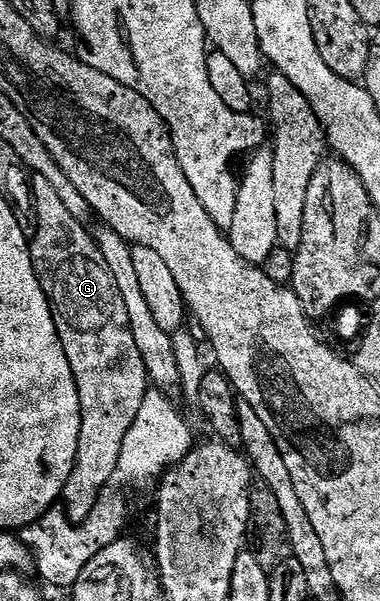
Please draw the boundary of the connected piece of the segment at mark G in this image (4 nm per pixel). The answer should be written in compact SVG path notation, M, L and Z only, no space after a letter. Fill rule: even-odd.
M35 175L32 187L34 220L38 226L38 232L30 240L32 262L36 278L40 278L40 286L50 299L56 330L60 334L64 354L68 354L72 378L76 378L76 390L80 394L82 411L76 462L72 466L72 474L64 486L60 500L66 516L75 524L82 524L88 518L88 514L92 514L104 486L108 486L116 470L116 462L120 462L124 438L128 435L128 430L132 430L132 422L136 422L140 406L144 406L144 398L148 391L148 373L144 366L144 358L140 358L140 350L136 350L136 338L132 338L128 306L124 306L124 294L120 294L116 278L108 271L108 262L104 262L104 254L100 254L97 239L86 229L87 225L83 221L72 218L72 214L64 207L64 201L58 197L48 178Z

